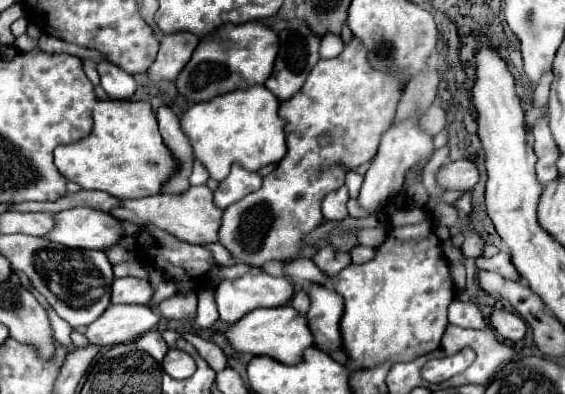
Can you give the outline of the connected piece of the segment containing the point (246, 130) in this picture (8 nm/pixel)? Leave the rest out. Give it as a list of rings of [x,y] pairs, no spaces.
[[[253,85],[249,89],[235,89],[215,97],[213,101],[191,105],[181,117],[181,129],[189,137],[195,157],[205,165],[211,179],[223,181],[233,163],[249,171],[259,171],[265,165],[281,161],[287,153],[283,121],[277,113],[279,101],[265,89]]]

